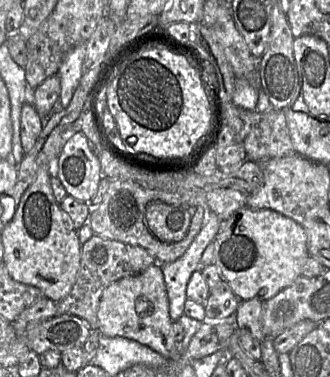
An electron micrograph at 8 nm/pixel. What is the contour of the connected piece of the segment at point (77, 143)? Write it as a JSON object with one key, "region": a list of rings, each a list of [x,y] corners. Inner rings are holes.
{"region":[[[80,131],[63,145],[58,156],[57,177],[67,194],[80,202],[92,200],[102,178],[93,145]]]}

